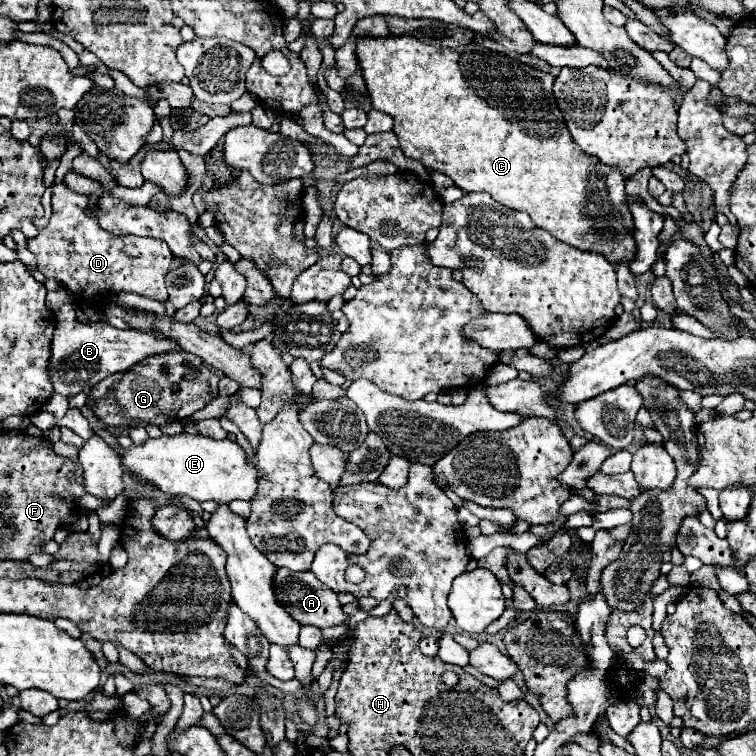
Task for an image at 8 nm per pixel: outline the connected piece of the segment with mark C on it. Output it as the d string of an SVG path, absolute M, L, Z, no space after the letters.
M390 36L386 40L366 38L358 44L358 60L360 60L362 76L366 80L370 98L372 98L372 106L394 118L394 134L398 136L400 148L404 150L406 156L420 160L426 168L432 168L436 172L450 176L454 180L454 184L458 188L462 188L464 192L486 192L506 208L528 212L530 218L534 220L534 224L538 228L550 232L556 240L562 240L564 244L570 244L570 246L584 250L584 252L602 254L612 266L630 264L634 260L636 240L634 240L634 220L632 220L632 214L628 210L628 194L624 190L626 180L618 172L618 168L610 168L610 166L602 164L596 156L582 152L582 148L578 148L578 144L574 144L574 140L570 140L570 132L566 128L564 116L558 110L558 104L554 100L554 94L552 94L552 86L554 86L552 74L536 70L536 68L520 62L514 56L514 52L506 52L506 48L502 48L496 40L482 38L482 36L476 36L470 44L458 46L458 48L436 48L436 46L420 42L414 36Z

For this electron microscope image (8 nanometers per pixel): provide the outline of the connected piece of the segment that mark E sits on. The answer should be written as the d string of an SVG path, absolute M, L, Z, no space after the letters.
M180 432L176 436L162 434L156 440L148 438L144 446L132 446L130 450L118 448L118 454L132 474L172 496L186 494L198 502L214 500L218 504L228 504L236 498L252 500L258 492L258 466L246 458L246 452L238 442L228 438L210 440L208 436L188 432Z

